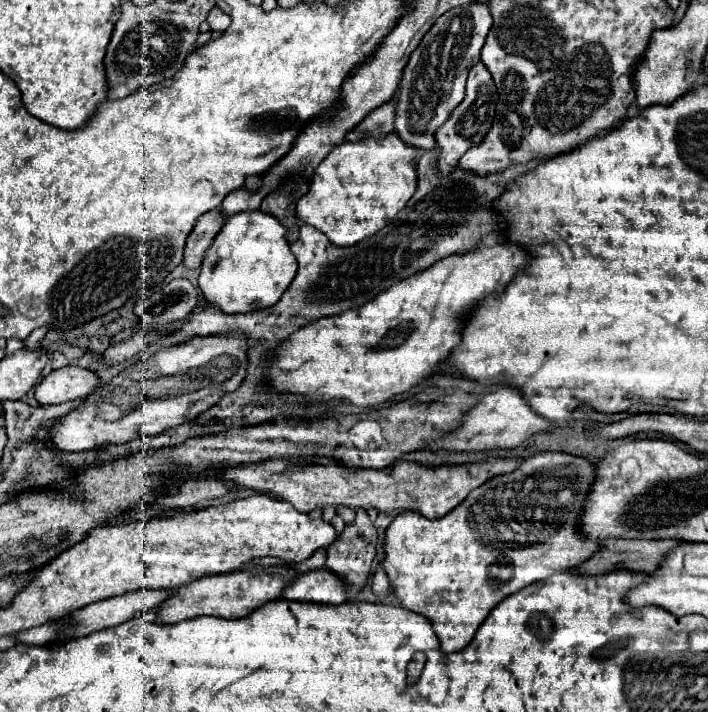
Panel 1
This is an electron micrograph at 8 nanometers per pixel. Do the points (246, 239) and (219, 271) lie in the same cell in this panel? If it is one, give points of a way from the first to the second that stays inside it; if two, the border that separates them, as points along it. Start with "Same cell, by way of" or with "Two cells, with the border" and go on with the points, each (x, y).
Same cell, by way of (230, 277)

